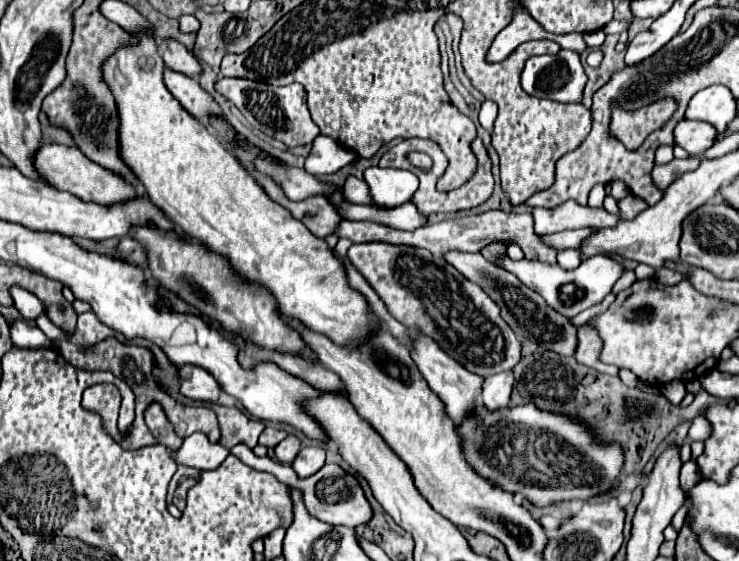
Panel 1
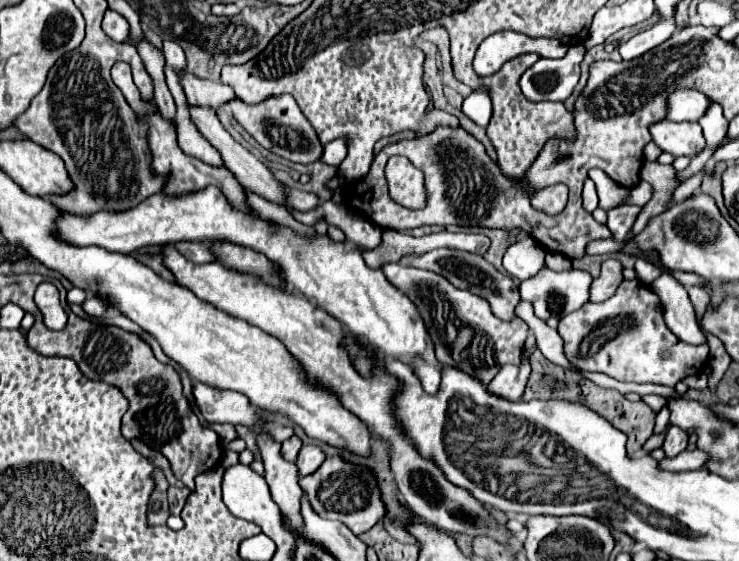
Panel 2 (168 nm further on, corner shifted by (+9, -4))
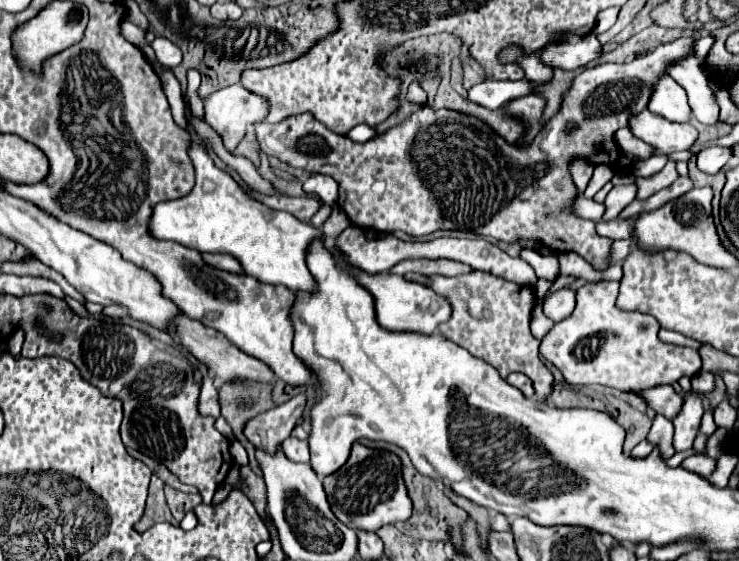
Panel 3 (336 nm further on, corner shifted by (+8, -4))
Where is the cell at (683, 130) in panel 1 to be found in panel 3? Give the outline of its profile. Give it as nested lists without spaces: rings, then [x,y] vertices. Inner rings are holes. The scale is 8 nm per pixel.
[[[650,110],[630,116],[630,130],[636,138],[644,140],[662,154],[688,150],[698,138],[698,132],[692,124],[670,122],[658,114],[652,114]]]

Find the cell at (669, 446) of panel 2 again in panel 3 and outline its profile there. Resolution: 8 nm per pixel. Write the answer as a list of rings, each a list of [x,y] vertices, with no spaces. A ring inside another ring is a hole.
[[[684,392],[682,394],[684,404],[676,418],[672,420],[674,424],[674,448],[676,452],[692,448],[692,442],[700,430],[700,418],[704,414],[704,406],[698,394],[694,392]]]

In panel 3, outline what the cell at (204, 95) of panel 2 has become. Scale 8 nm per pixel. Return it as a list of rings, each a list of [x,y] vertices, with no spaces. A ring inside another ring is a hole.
[[[234,84],[224,90],[214,92],[208,100],[204,100],[204,110],[206,110],[206,122],[222,136],[226,150],[234,152],[236,146],[240,144],[240,140],[246,136],[248,126],[266,120],[268,110],[270,110],[270,102],[264,96],[248,92],[242,84]]]

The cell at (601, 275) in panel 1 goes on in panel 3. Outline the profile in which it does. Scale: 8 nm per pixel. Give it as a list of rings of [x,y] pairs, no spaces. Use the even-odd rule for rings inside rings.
[[[562,288],[544,300],[544,312],[554,322],[560,322],[572,314],[574,304],[576,304],[576,294],[570,288]]]

